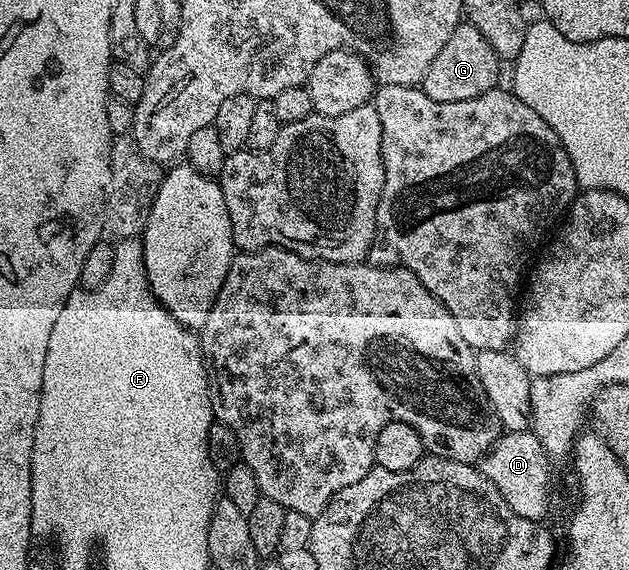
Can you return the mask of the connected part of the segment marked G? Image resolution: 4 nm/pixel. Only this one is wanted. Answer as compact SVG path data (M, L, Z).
M463 23L456 27L452 39L444 43L440 55L432 59L432 67L428 67L420 88L428 95L428 99L436 99L436 103L460 103L460 99L476 99L476 95L484 95L499 84L498 65L500 65L500 58L494 54L492 47L484 39L484 35L480 35L475 25Z

